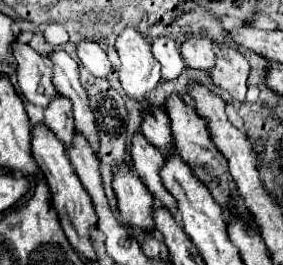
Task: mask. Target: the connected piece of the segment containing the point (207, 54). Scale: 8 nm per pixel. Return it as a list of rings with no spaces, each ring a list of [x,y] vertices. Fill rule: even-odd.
[[[190,39],[182,43],[182,59],[190,69],[212,73],[216,65],[216,53],[214,43],[208,39]]]

